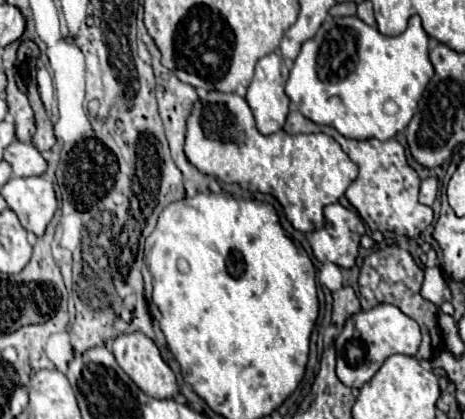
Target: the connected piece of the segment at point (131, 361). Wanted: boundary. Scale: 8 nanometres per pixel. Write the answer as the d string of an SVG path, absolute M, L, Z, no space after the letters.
M131 332L131 334L121 334L113 342L113 356L117 364L125 370L125 374L147 394L153 398L165 398L165 400L175 400L179 396L179 386L173 370L165 364L161 358L159 348L151 338L147 338L141 332Z

